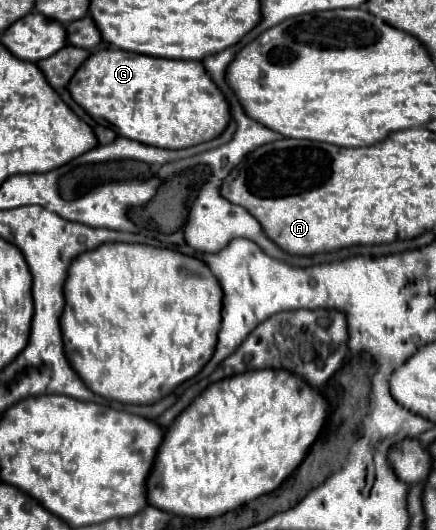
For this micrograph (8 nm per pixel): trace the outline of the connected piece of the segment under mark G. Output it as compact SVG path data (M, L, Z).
M99 48L77 70L69 90L97 124L111 126L119 136L167 150L209 142L231 122L223 92L203 64L195 60L167 60L117 48Z

